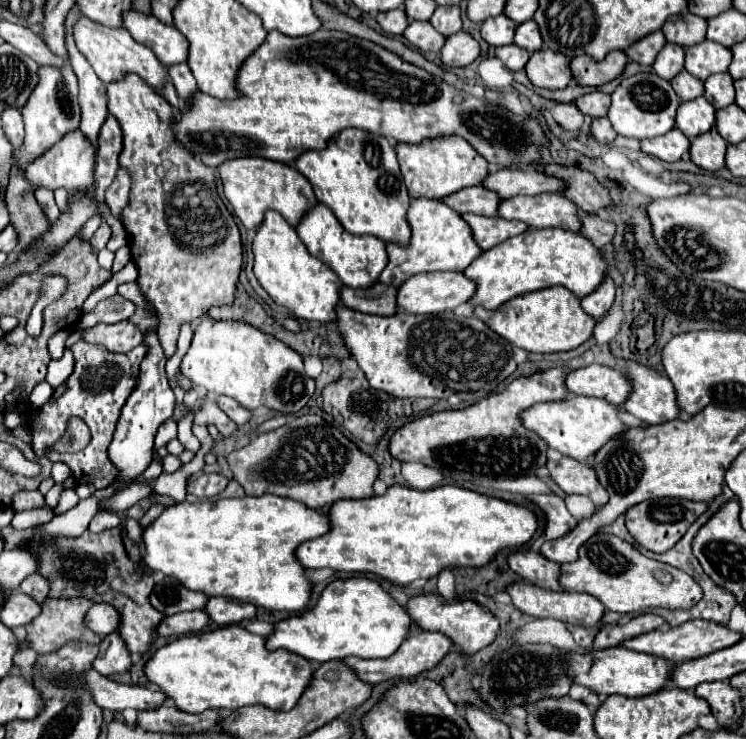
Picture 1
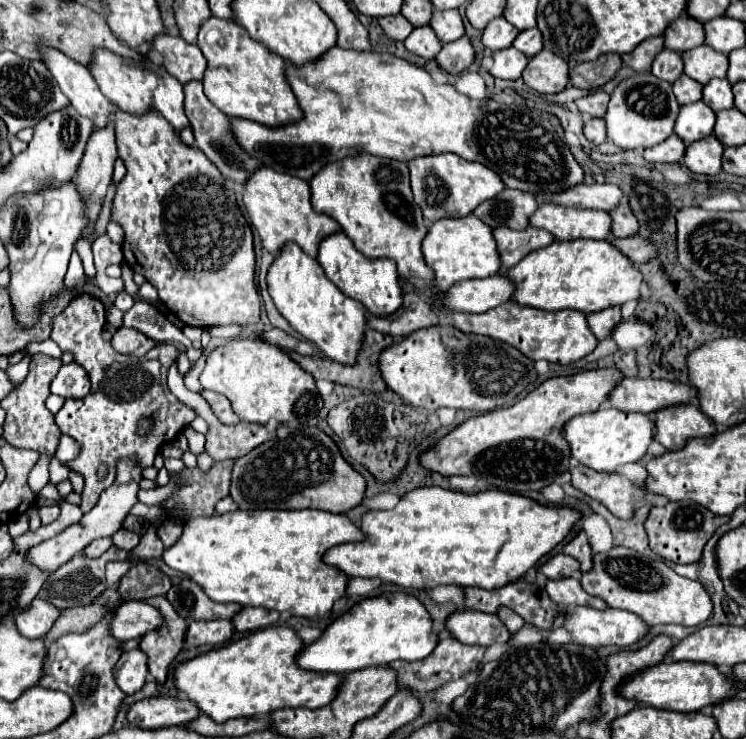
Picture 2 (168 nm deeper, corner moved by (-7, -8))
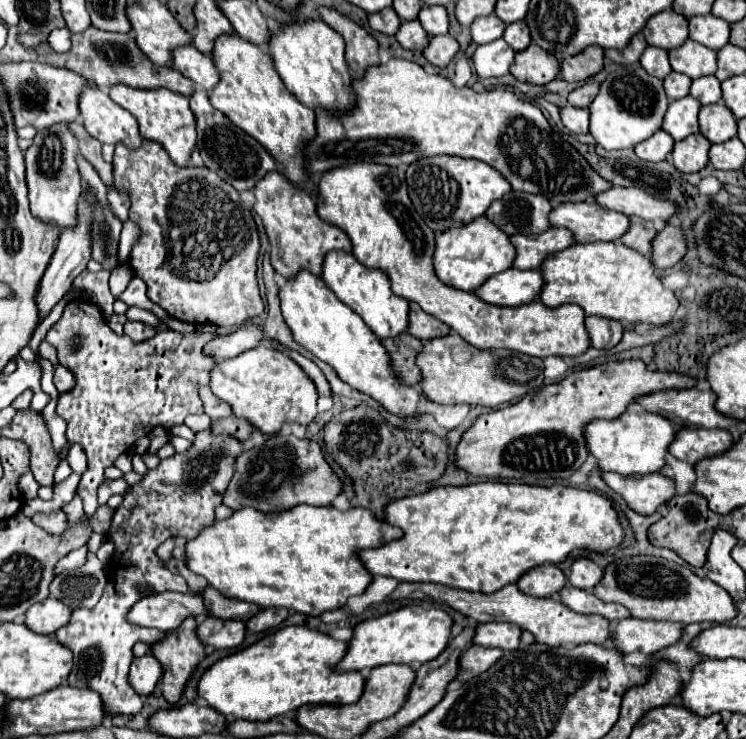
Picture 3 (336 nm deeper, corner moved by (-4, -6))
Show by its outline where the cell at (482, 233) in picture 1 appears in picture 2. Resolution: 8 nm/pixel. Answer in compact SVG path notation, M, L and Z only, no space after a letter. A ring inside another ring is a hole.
M498 227L494 229L494 239L498 245L502 267L508 269L520 263L528 253L542 249L554 241L552 233L538 227L528 227L526 231L512 231L512 229Z

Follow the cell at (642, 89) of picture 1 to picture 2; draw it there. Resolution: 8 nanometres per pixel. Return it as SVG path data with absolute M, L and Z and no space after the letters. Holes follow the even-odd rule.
M650 71L632 75L620 81L608 101L604 115L606 135L620 149L646 149L662 143L674 131L674 121L678 117L678 101L672 93L672 85L654 77Z

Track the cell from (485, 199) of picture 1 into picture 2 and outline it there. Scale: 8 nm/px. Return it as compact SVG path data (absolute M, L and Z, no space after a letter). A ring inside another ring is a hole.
M504 189L500 195L496 195L490 201L484 201L476 207L474 215L482 219L492 229L496 227L510 227L510 229L528 229L530 217L536 211L538 203L532 193L516 191L516 189Z

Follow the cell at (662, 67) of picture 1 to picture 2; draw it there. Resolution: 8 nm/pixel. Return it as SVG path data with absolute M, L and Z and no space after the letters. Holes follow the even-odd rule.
M662 49L660 55L656 55L656 61L652 63L652 75L662 77L668 83L674 83L682 75L682 57L676 51Z

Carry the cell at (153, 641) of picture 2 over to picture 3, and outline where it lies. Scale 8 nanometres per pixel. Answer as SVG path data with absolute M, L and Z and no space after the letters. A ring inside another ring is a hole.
M189 617L177 629L165 633L165 637L153 643L149 649L163 667L161 689L163 697L169 703L179 701L185 681L189 679L191 671L199 665L199 661L205 657L203 645L195 635L195 627L195 619Z

